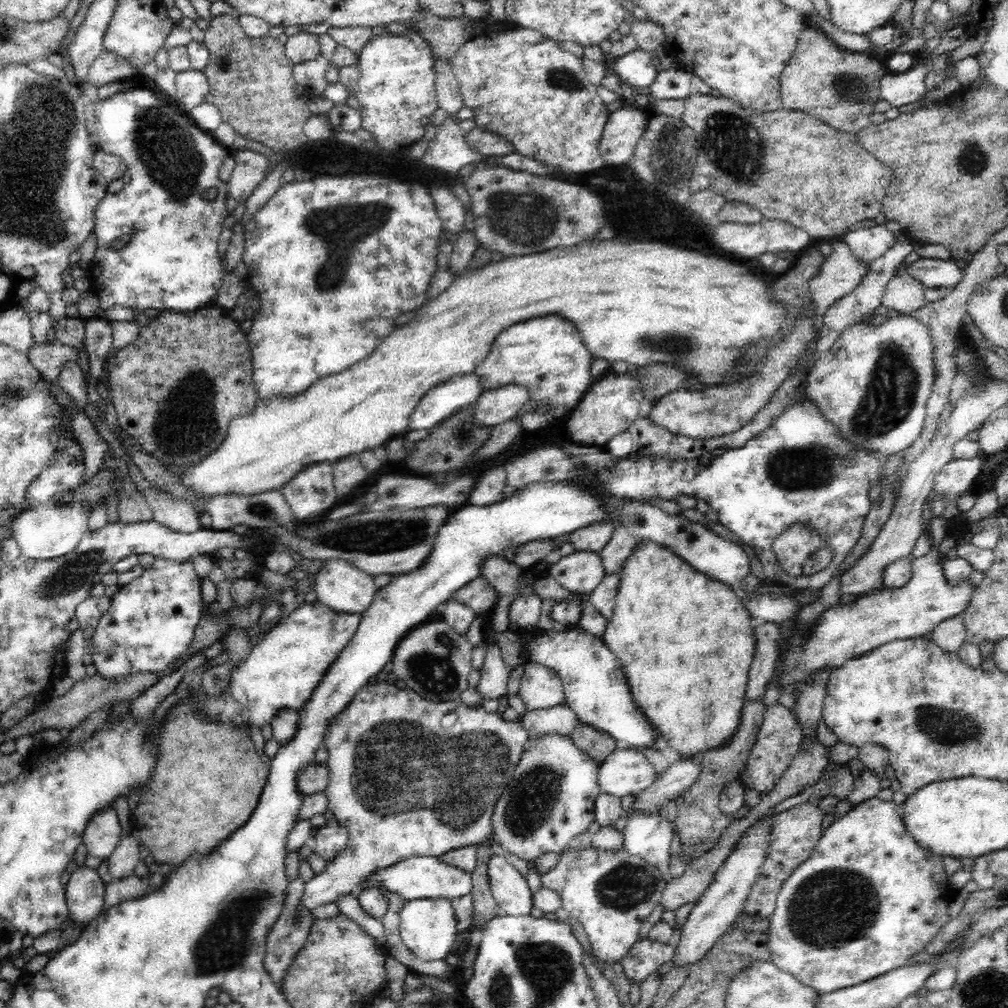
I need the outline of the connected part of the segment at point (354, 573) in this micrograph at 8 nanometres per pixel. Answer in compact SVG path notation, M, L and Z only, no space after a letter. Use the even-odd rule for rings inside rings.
M328 559L322 562L322 567L315 574L312 589L317 592L317 600L335 613L364 614L379 588L374 584L373 575L352 566L344 559Z

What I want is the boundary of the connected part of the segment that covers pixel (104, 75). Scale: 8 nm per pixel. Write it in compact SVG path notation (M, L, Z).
M103 50L90 65L85 82L100 87L116 80L126 80L136 72L135 66L109 50Z

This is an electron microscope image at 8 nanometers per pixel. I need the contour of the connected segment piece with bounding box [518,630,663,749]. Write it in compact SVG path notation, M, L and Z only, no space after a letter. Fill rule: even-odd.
M566 630L562 632L540 632L552 634L542 636L538 642L530 634L518 634L524 642L524 652L530 662L554 669L562 679L565 702L584 725L590 725L615 738L619 745L631 748L661 748L663 741L657 742L653 726L642 712L636 708L628 692L626 675L619 665L617 656L605 645L603 640L587 632Z

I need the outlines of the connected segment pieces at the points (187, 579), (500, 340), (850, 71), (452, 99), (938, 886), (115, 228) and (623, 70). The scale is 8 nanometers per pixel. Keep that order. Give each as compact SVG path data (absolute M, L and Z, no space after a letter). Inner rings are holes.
M157 558L153 564L144 569L138 578L119 587L111 598L108 612L101 616L95 632L87 640L90 658L98 674L110 680L131 671L162 672L167 666L182 655L190 640L194 638L195 626L208 601L208 589L202 586L201 577L194 569L192 559L186 562Z
M548 314L548 316L538 316L532 320L526 320L526 322L518 322L508 329L502 330L492 344L490 353L479 364L478 369L474 370L474 374L483 382L485 391L508 385L523 386L529 393L528 398L548 407L547 412L551 416L560 418L566 412L569 413L573 410L594 384L595 380L590 375L590 366L596 357L593 352L586 349L586 345L582 343L580 332L574 328L574 324L570 320L566 320L565 316Z
M808 24L779 75L779 96L784 109L811 114L835 130L856 135L871 124L869 116L874 102L881 99L879 84L886 73L883 58L841 48L822 30Z
M435 60L434 70L437 75L435 91L438 106L447 116L459 122L456 113L462 108L463 104L460 85L452 72L452 65Z
M876 796L866 799L865 802L859 803L856 807L852 807L842 818L836 818L828 826L818 843L815 844L814 851L810 853L810 858L800 862L799 866L784 879L782 887L779 888L778 896L775 899L775 908L767 926L770 960L780 970L796 977L800 983L806 985L807 988L814 989L814 992L818 992L820 995L840 990L840 988L856 986L856 984L862 984L866 980L874 980L891 970L918 965L917 962L915 964L911 963L909 959L912 955L926 951L941 928L950 920L950 917L944 913L946 903L956 894L954 888L949 884L949 876L944 871L942 860L942 856L928 853L927 850L920 849L916 845L914 838L907 833L902 823L900 806L897 806L893 801L884 802Z
M148 88L124 90L105 100L100 99L95 104L95 125L98 148L122 157L131 176L120 192L104 196L94 214L96 224L92 233L96 234L97 251L89 269L88 288L98 297L98 316L105 318L103 312L113 306L159 311L190 311L209 306L218 294L226 272L218 253L218 242L224 220L229 215L225 207L228 194L227 184L218 180L218 172L224 158L232 151L224 148L214 136L198 129L189 115L176 114L172 106L164 104ZM210 188L217 190L214 200L202 197ZM128 233L132 236L122 248L110 246Z
M636 49L619 55L613 61L615 74L632 87L647 88L654 82L658 69L652 63L653 53L646 50Z

